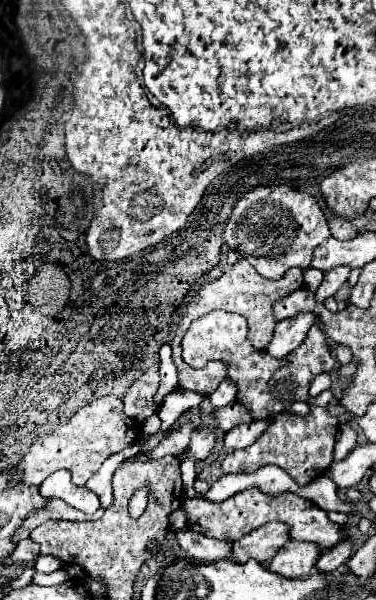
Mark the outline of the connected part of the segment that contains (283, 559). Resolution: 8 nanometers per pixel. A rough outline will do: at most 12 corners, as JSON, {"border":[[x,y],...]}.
{"border":[[289,540],[267,570],[289,580],[311,574],[319,550]]}

